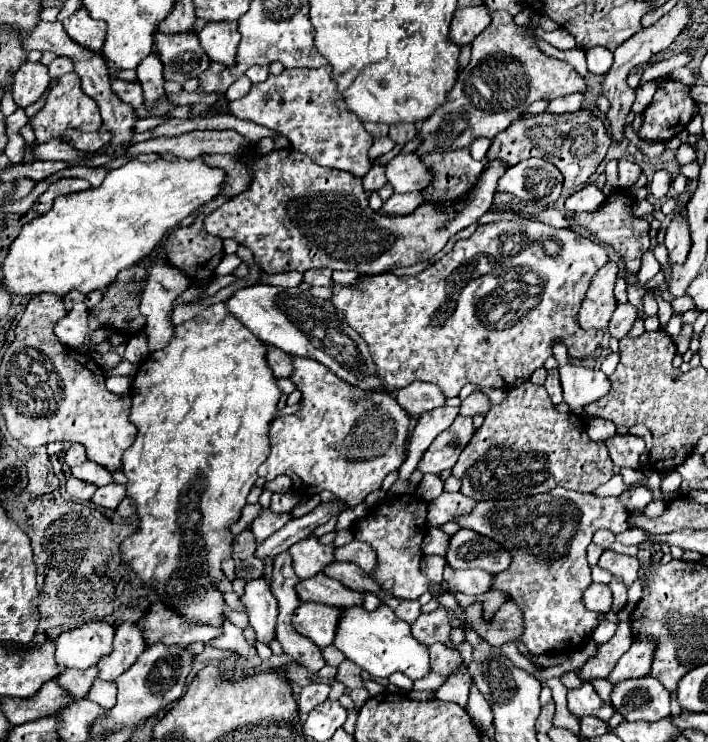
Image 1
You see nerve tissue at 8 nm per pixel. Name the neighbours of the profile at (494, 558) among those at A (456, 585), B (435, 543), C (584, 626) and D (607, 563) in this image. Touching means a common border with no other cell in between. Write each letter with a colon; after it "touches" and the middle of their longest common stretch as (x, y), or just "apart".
A: touches (470, 568)
B: touches (446, 545)
C: touches (493, 540)
D: apart

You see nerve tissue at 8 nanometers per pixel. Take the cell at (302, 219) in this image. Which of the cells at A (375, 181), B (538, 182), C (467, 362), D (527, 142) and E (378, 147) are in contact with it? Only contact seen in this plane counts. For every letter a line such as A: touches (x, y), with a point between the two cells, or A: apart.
A: touches (363, 187)
B: touches (497, 180)
C: touches (375, 274)
D: touches (498, 161)
E: apart

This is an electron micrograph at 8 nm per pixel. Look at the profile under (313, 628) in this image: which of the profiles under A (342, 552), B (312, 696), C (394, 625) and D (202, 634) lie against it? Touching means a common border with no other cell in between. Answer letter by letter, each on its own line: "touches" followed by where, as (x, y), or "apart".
A: apart
B: apart
C: touches (336, 625)
D: apart

